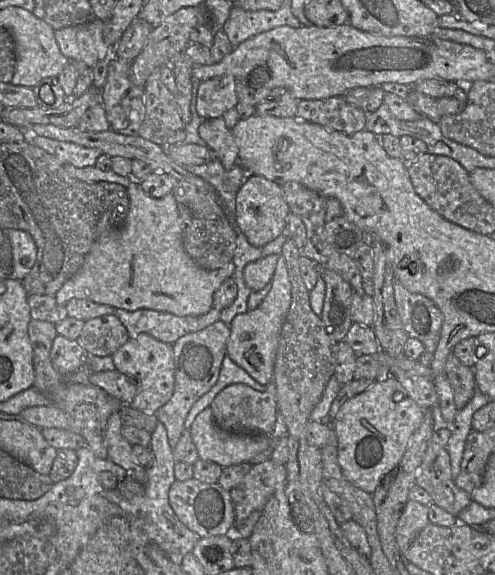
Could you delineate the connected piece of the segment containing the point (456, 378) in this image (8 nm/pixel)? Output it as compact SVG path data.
M450 354L446 360L445 374L452 387L455 405L461 410L476 391L473 368L465 366L454 354Z

